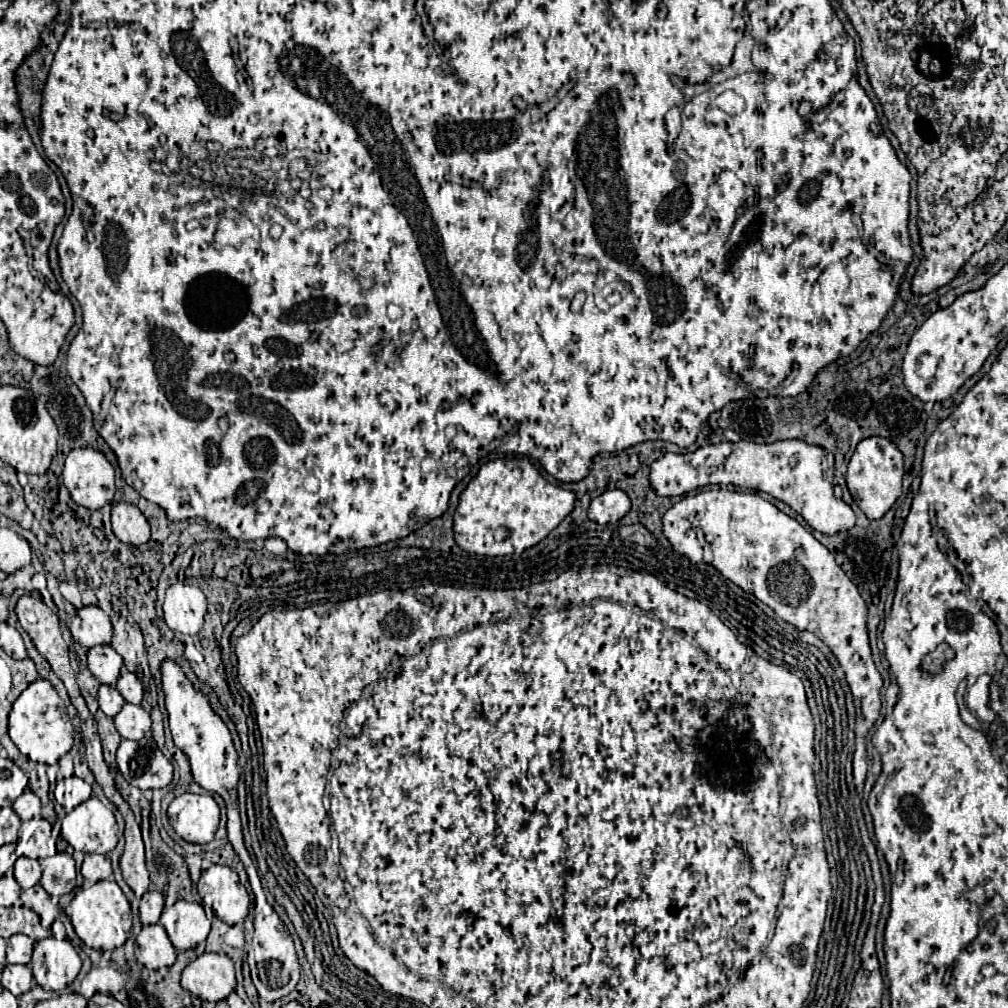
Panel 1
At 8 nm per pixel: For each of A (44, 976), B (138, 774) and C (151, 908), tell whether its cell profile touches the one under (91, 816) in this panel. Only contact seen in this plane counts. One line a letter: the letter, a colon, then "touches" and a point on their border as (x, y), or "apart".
A: apart
B: apart
C: apart

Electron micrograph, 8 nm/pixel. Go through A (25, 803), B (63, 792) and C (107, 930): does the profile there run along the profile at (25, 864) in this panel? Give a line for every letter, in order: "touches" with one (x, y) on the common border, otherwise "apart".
A: apart
B: apart
C: apart

